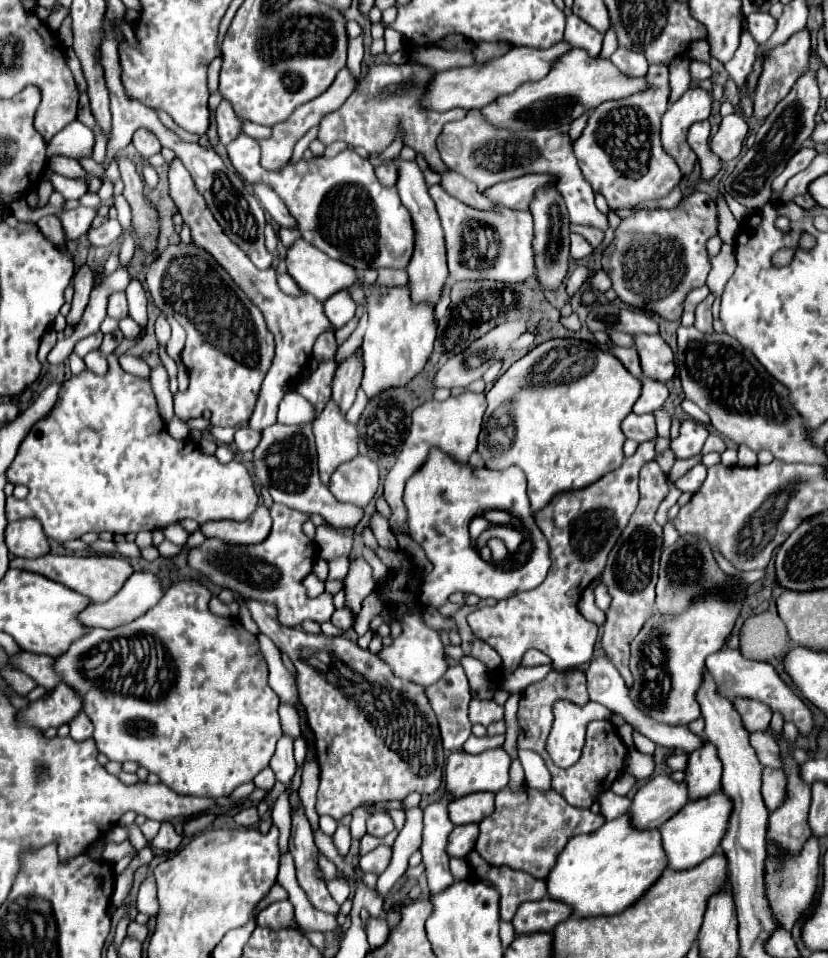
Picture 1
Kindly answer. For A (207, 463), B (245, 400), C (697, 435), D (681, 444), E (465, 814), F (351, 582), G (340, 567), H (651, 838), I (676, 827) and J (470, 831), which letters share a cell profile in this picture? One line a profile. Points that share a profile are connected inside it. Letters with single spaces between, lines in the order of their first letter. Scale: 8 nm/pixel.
A
B
C D
E
F
G
H
I
J

